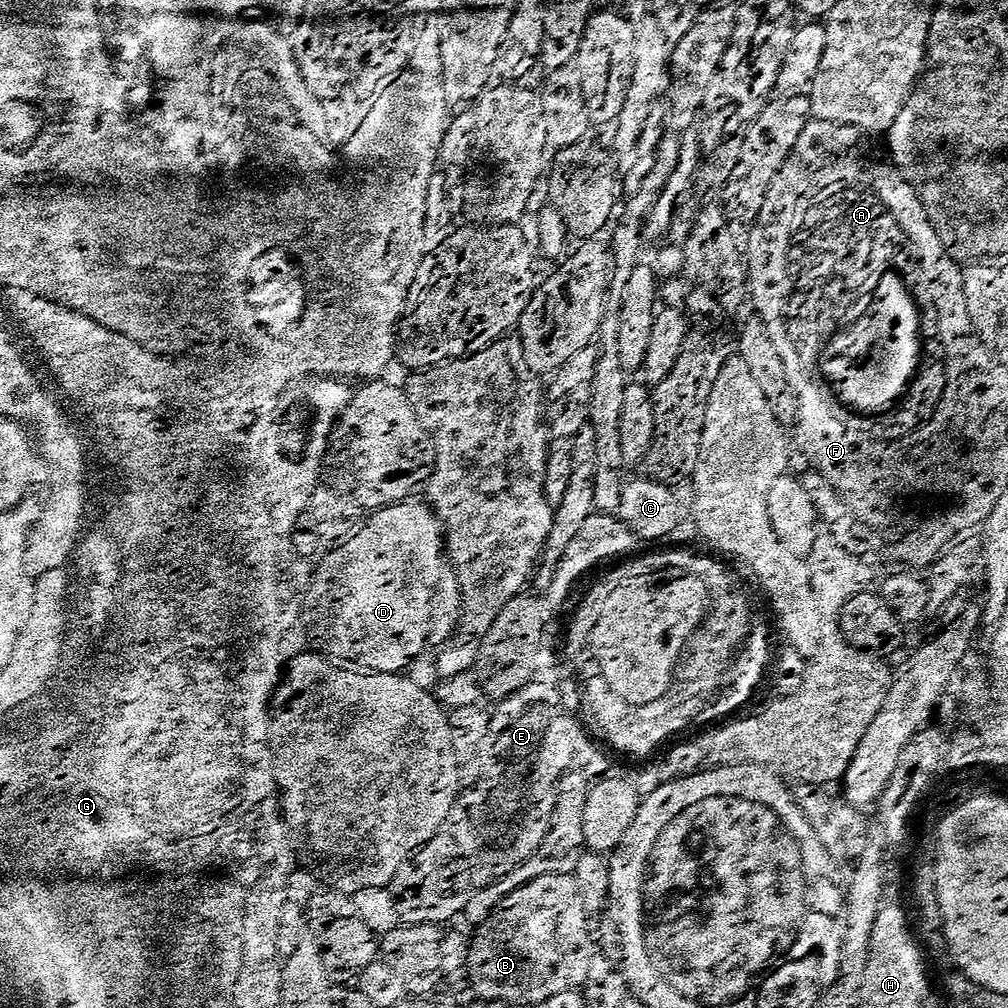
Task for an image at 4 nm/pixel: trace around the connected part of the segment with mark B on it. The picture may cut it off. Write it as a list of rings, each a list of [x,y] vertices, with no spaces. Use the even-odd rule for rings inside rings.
[[[547,872],[522,882],[522,886],[518,886],[506,893],[496,903],[494,910],[490,910],[490,914],[486,914],[486,918],[482,918],[477,924],[471,925],[470,931],[472,933],[467,933],[466,936],[468,953],[470,954],[470,978],[472,979],[472,988],[477,997],[487,998],[488,1000],[505,1000],[506,1002],[514,1002],[516,1005],[522,1006],[526,1002],[545,1000],[551,996],[556,996],[559,992],[571,992],[579,989],[584,983],[584,975],[588,969],[586,918],[582,910],[582,894],[578,894],[578,882],[574,882],[571,872]]]

